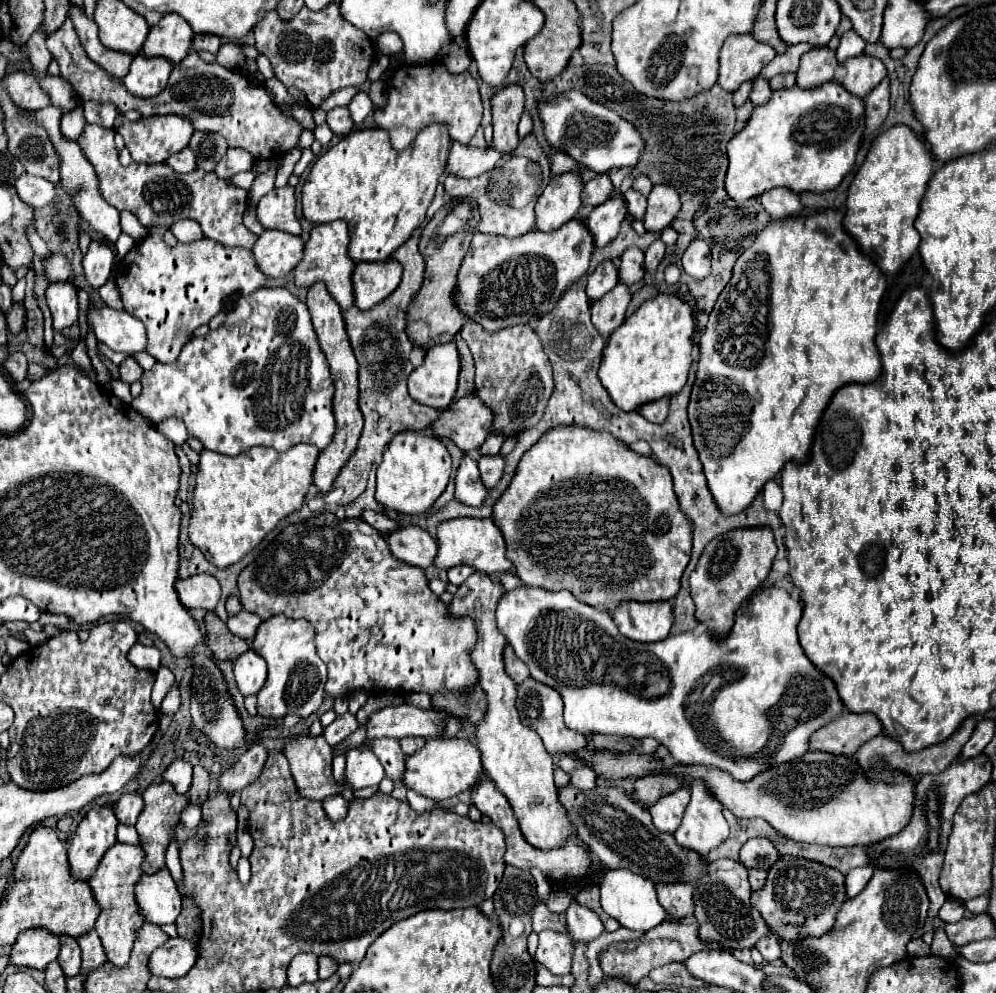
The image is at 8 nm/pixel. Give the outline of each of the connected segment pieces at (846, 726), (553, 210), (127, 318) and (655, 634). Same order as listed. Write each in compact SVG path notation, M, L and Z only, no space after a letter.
M845 713L811 737L811 749L833 755L855 755L861 745L883 733L873 713Z
M569 171L555 175L549 185L543 189L535 213L539 231L555 231L563 223L571 221L581 207L581 187L583 179L579 173Z
M89 307L87 321L93 327L95 337L103 341L111 351L121 351L125 355L137 355L145 351L145 327L127 311L117 311L109 307Z
M619 603L611 611L619 631L639 643L657 643L669 637L673 625L671 603Z

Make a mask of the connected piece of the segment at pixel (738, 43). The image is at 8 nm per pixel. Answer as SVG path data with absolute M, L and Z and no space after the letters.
M751 33L747 35L731 35L727 37L727 41L723 43L721 47L721 53L719 53L719 85L725 89L725 91L735 91L739 89L739 85L747 79L755 79L761 71L763 65L767 65L773 57L775 57L775 49L769 47L767 43L761 43L757 41Z

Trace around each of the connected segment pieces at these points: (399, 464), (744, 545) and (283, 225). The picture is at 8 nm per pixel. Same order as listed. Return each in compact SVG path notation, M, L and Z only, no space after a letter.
M399 431L383 453L383 461L377 467L377 493L375 499L397 513L421 515L437 497L445 491L453 471L451 455L441 439L433 439L419 431Z
M743 527L713 539L705 547L695 571L689 577L697 619L705 623L715 635L723 637L725 631L731 629L733 615L739 605L767 579L775 555L777 545L771 527Z
M285 185L261 197L257 205L257 219L265 229L281 229L299 235L301 223L295 213L295 187Z

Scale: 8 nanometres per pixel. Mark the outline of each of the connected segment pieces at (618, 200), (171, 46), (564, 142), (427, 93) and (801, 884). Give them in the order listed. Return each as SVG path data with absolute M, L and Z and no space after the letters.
M621 195L607 199L603 205L595 207L587 217L587 227L593 235L595 247L605 247L611 243L625 219L625 199Z
M169 13L161 19L161 23L157 23L157 27L151 27L143 45L143 55L165 57L171 63L179 63L191 49L191 39L193 31L185 19Z
M567 91L539 105L539 113L547 141L595 173L607 173L617 167L635 167L641 159L641 151L645 151L645 141L633 123L621 119L615 111L593 103L579 91Z
M441 61L427 65L405 65L401 67L387 89L387 105L381 115L375 115L377 127L385 127L391 135L393 147L399 151L411 145L417 133L431 123L447 123L453 141L469 143L481 125L483 101L479 95L479 85L469 71L451 75Z
M793 855L779 857L767 873L765 887L751 893L751 903L765 919L769 931L789 943L795 943L795 939L821 937L829 933L837 911L847 899L845 875L833 867L825 867L823 863L813 863Z

